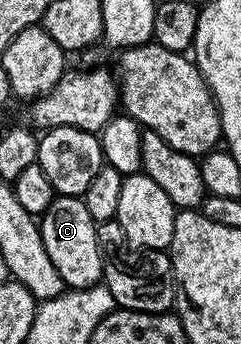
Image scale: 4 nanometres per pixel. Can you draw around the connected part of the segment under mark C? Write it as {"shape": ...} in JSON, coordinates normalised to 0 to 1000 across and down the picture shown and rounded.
{"shape":[[[299,567],[228,573],[191,622],[170,628],[166,669],[183,724],[199,747],[216,747],[216,770],[232,770],[232,794],[249,794],[257,820],[278,837],[386,834],[427,820],[407,663],[336,573]]]}

